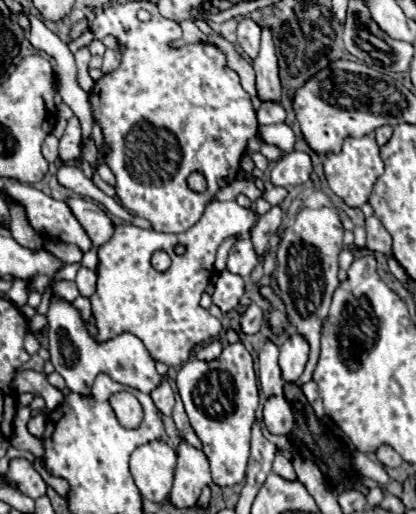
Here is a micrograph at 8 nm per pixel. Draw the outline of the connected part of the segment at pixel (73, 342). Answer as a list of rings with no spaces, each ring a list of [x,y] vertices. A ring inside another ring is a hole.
[[[52,295],[50,309],[46,313],[48,319],[48,341],[50,341],[50,361],[54,369],[64,377],[70,391],[90,393],[90,387],[98,373],[110,375],[114,381],[120,381],[128,387],[140,389],[142,393],[150,393],[158,387],[162,375],[154,369],[154,359],[150,357],[144,343],[132,333],[120,333],[108,341],[96,341],[80,315],[80,311],[60,295]]]

